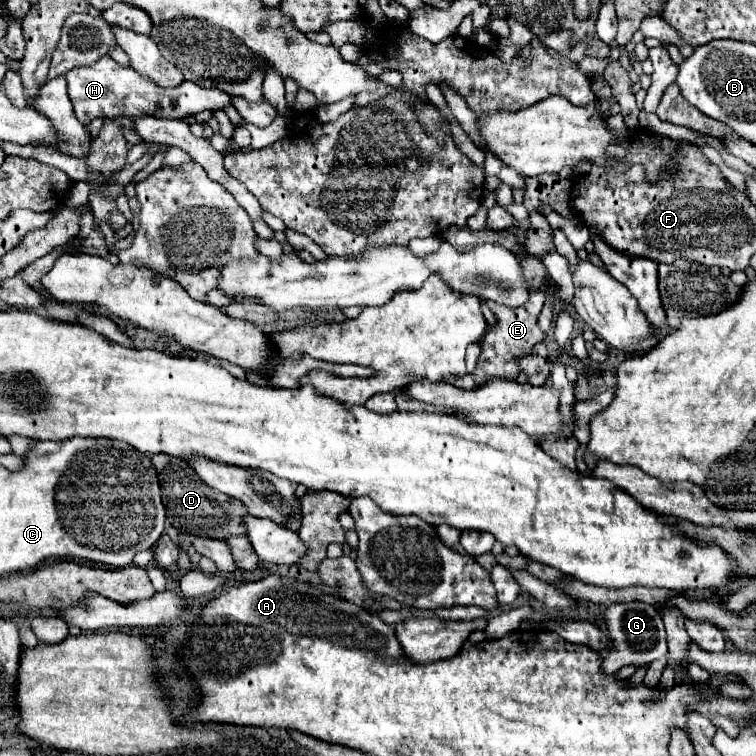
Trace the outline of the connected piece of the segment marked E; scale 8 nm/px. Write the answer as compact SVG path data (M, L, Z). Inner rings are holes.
M536 291L536 293L530 293L528 303L518 307L518 309L498 305L494 301L486 303L490 307L490 311L494 313L494 317L496 317L496 325L488 327L488 331L486 331L486 335L482 339L482 353L480 353L478 365L476 365L474 373L466 373L462 377L450 377L448 381L452 385L456 385L456 387L462 387L462 389L474 389L474 387L482 385L484 381L488 381L492 377L516 379L520 375L520 371L522 371L520 365L518 365L518 359L528 357L532 353L532 347L544 339L544 333L538 327L538 315L542 311L544 299L546 299L546 295L542 291Z

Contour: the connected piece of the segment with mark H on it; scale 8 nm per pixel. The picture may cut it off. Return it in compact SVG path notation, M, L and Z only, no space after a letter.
M108 55L96 61L94 65L74 67L66 73L68 97L74 105L74 113L82 125L90 125L96 117L138 117L138 115L154 115L164 119L182 119L186 115L196 115L200 111L212 109L218 111L230 103L230 95L220 89L206 89L202 85L194 85L192 81L184 81L180 87L160 87L150 81L150 77L142 77L132 67L122 67Z

